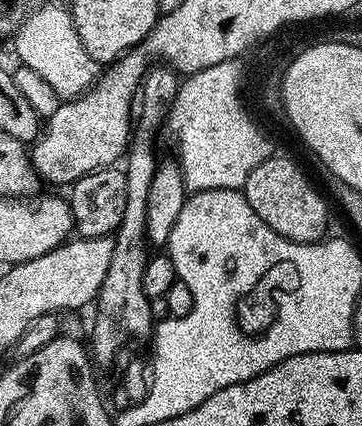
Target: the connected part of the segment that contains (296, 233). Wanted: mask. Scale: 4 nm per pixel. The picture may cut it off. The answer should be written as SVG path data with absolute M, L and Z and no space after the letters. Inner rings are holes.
M270 156L247 176L243 193L247 204L255 208L255 216L279 232L279 236L292 242L319 242L326 237L329 210L324 200L317 195L316 188L309 183L308 176L291 159Z

